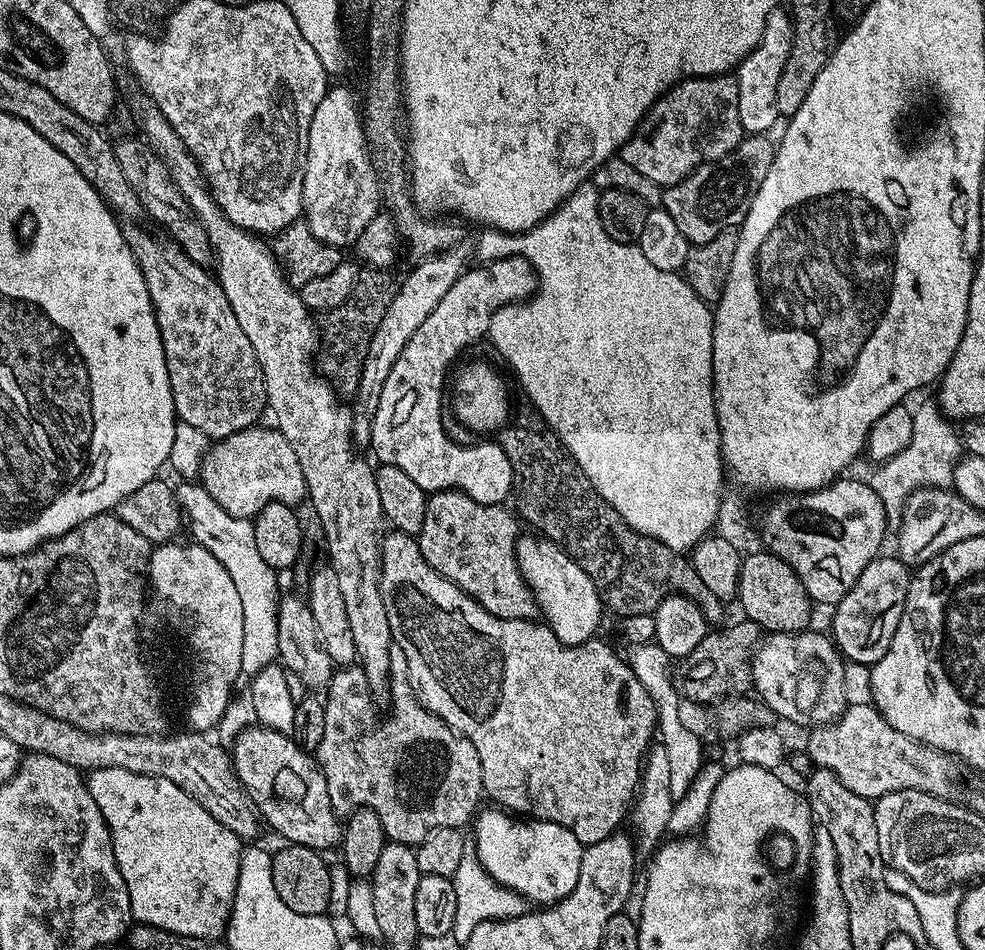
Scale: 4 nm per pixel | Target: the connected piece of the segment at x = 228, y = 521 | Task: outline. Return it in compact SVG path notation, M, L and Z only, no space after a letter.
M180 482L174 488L176 501L180 503L186 528L192 531L191 539L200 544L234 578L234 587L238 590L238 598L242 598L242 673L245 677L257 676L266 666L277 663L278 650L278 618L276 605L282 595L280 584L276 581L277 569L272 568L258 554L258 546L254 542L254 523L251 519L234 518L206 494L204 485L199 482Z

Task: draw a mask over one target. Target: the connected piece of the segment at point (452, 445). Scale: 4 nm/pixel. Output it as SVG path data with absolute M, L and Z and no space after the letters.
M507 256L506 258L502 258L501 260L489 260L487 262L481 263L479 265L481 268L475 268L475 266L469 267L463 274L458 278L458 282L454 282L454 286L450 286L450 291L442 297L442 302L438 302L438 306L434 306L434 311L426 317L426 322L422 322L422 326L418 326L418 330L414 330L414 338L410 338L410 342L406 342L406 350L402 350L402 354L398 354L398 362L394 362L394 370L390 370L390 378L386 378L386 387L382 390L382 398L378 398L378 410L374 414L374 418L372 419L372 439L370 441L370 448L373 448L376 451L377 461L380 464L389 464L390 466L398 466L398 470L402 470L405 474L410 474L410 478L414 478L414 482L418 482L418 486L422 486L422 490L426 493L433 492L442 492L445 490L455 490L457 492L465 492L470 498L474 498L474 502L482 502L483 504L504 504L505 501L513 495L512 491L512 467L510 466L510 458L506 458L506 454L503 450L500 449L499 443L492 442L492 444L488 444L485 448L476 448L477 445L475 443L471 444L458 444L455 440L452 440L446 434L446 430L442 426L442 418L444 417L444 412L442 411L442 407L440 408L440 403L444 400L444 375L448 372L448 367L451 366L452 360L456 360L460 356L460 351L463 348L468 348L471 346L475 340L484 340L488 334L488 327L490 326L490 318L494 318L494 314L498 311L504 304L519 304L531 297L533 293L535 293L538 287L538 281L536 279L536 271L532 268L532 263L529 260L525 260L522 256Z

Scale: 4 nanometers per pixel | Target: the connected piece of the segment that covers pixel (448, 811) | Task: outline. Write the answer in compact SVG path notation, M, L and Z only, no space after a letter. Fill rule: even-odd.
M393 644L390 650L390 662L392 670L390 673L390 701L392 700L392 716L388 716L383 720L376 713L377 701L374 699L370 686L366 682L366 674L364 669L359 666L340 666L333 671L331 680L326 685L326 699L324 700L324 709L326 710L326 734L322 734L322 742L318 742L318 746L314 750L314 759L320 765L320 772L326 778L328 783L328 793L330 794L330 802L332 808L337 814L347 814L358 808L372 808L377 812L377 818L380 825L384 828L384 835L391 843L406 844L415 846L422 843L434 830L439 828L459 828L465 827L464 823L471 821L477 815L478 809L481 807L480 800L484 796L484 787L482 786L482 762L478 758L478 750L474 750L474 746L464 736L457 736L450 726L446 726L446 722L442 722L433 712L427 712L424 705L420 703L420 698L416 694L415 688L412 686L412 679L408 673L408 663L406 662L406 654L402 654L402 646ZM404 764L404 776L396 777L396 771ZM416 768L420 768L420 772L424 776L416 776Z

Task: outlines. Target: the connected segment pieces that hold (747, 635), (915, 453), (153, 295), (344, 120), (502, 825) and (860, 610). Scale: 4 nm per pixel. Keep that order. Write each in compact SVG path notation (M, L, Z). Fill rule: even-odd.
M740 618L737 624L723 628L709 631L702 642L675 665L675 686L685 701L715 705L725 698L743 697L747 693L744 691L752 688L752 655L762 639L762 629L747 618Z
M939 403L924 404L920 409L916 408L912 416L913 434L910 444L896 457L890 457L889 460L883 461L877 467L871 483L874 494L878 494L878 498L882 498L882 506L890 514L899 513L903 509L904 503L908 501L908 495L916 492L919 488L949 487L952 483L952 471L956 469L956 461L962 455L961 433L956 428L952 429L953 421L940 411Z
M130 226L124 228L124 237L128 245L132 247L134 258L142 270L142 278L146 278L146 290L150 290L150 298L156 311L158 334L162 334L162 350L166 354L166 370L170 374L170 390L174 398L174 406L176 407L179 423L189 424L198 430L202 430L202 434L206 434L213 441L226 438L238 430L246 430L253 427L259 421L256 419L262 414L265 415L268 403L266 386L262 378L262 366L258 366L258 354L254 354L254 346L250 346L250 338L246 338L246 333L242 331L242 326L238 326L238 318L234 318L234 310L230 310L230 302L226 302L226 294L222 290L219 280L205 265L195 264L185 252L181 252L175 244L167 239L161 238L159 240L158 237L151 236L150 233L143 232L140 228L130 228Z
M329 87L328 93L318 102L318 110L314 110L314 118L310 118L310 134L308 135L308 153L304 167L302 182L302 198L304 210L303 223L310 226L314 238L322 238L322 242L332 244L338 249L355 245L358 234L366 230L370 218L381 211L380 180L376 177L376 168L372 164L372 154L368 151L368 143L364 137L362 108L358 96L348 88Z
M496 806L486 808L474 820L474 856L489 876L500 887L517 892L536 906L551 906L566 898L566 894L570 894L570 890L574 890L578 882L578 870L582 870L585 845L580 844L578 838L574 838L574 834L561 824L517 818Z
M881 555L862 570L854 586L834 606L830 634L849 663L864 664L868 668L886 654L904 613L911 577L909 567L899 557Z

